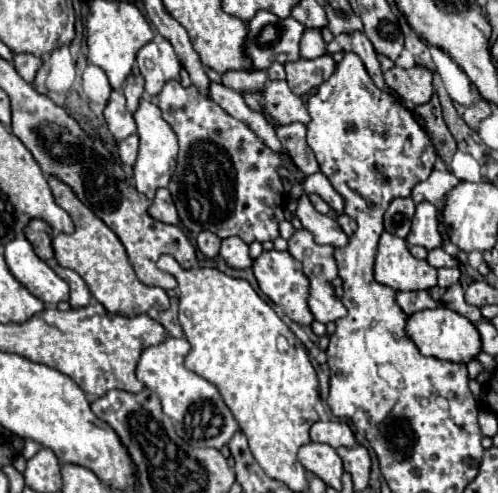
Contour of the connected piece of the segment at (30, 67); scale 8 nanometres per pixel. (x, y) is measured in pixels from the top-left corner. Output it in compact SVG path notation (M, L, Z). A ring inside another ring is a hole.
M18 54L14 56L14 68L18 70L18 74L26 80L26 82L34 82L38 68L42 66L42 60L32 56L32 54Z

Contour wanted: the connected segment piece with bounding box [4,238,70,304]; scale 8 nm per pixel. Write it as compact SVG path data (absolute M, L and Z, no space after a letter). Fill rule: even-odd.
M26 238L8 242L4 258L14 278L44 304L58 304L70 298L68 284L42 258L36 256L32 244Z

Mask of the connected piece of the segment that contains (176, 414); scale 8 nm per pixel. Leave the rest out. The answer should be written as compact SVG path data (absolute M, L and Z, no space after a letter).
M168 336L162 344L150 346L142 352L136 368L136 376L146 384L146 388L158 394L164 414L172 420L182 440L186 440L192 446L210 446L220 450L230 442L234 432L238 432L240 428L230 408L224 404L218 388L184 366L188 352L190 352L190 342L186 338Z

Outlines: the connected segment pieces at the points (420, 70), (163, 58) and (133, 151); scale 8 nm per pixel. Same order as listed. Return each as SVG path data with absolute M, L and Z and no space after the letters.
M394 66L384 72L386 84L402 96L404 102L418 106L426 104L432 96L432 72L426 66L412 66L408 70Z
M168 40L162 42L148 42L142 46L136 54L136 62L140 68L140 74L146 78L146 94L154 96L162 90L164 82L172 78L180 78L180 66L178 56L174 56L174 48Z
M132 134L126 140L120 140L118 150L120 150L120 160L124 164L134 164L134 160L138 156L138 136Z

